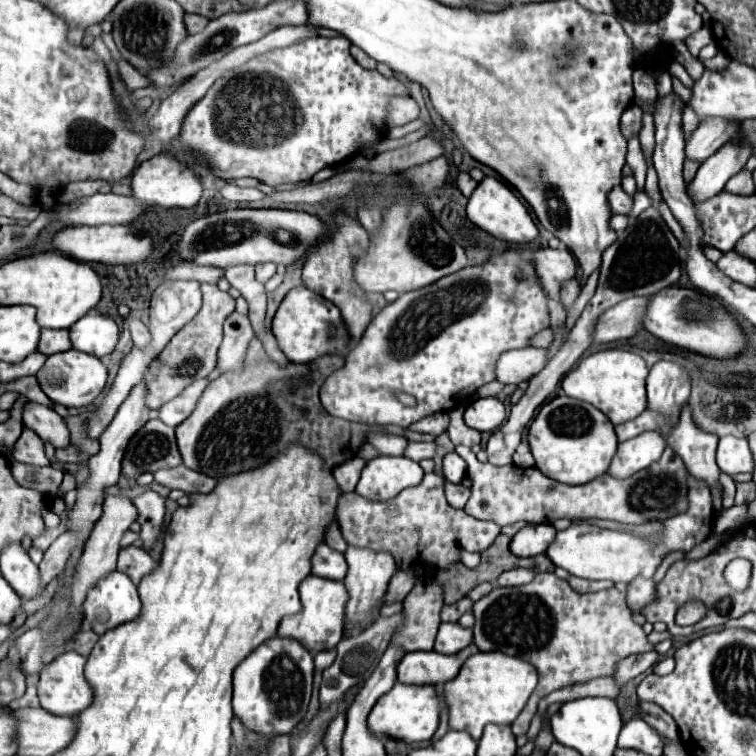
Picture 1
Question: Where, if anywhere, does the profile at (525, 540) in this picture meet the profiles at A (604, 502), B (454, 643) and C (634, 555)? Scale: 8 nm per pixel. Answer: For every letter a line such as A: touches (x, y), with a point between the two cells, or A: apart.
A: touches (540, 523)
B: apart
C: touches (551, 542)

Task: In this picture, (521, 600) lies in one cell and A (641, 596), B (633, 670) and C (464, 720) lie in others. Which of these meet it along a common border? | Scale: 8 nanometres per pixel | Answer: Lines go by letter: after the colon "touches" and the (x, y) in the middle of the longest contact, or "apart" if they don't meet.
A: touches (627, 603)
B: touches (629, 656)
C: touches (524, 660)

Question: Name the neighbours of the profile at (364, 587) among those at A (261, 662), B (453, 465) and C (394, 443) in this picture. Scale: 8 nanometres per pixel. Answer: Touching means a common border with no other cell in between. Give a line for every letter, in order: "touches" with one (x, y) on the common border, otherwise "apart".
A: apart
B: apart
C: apart

